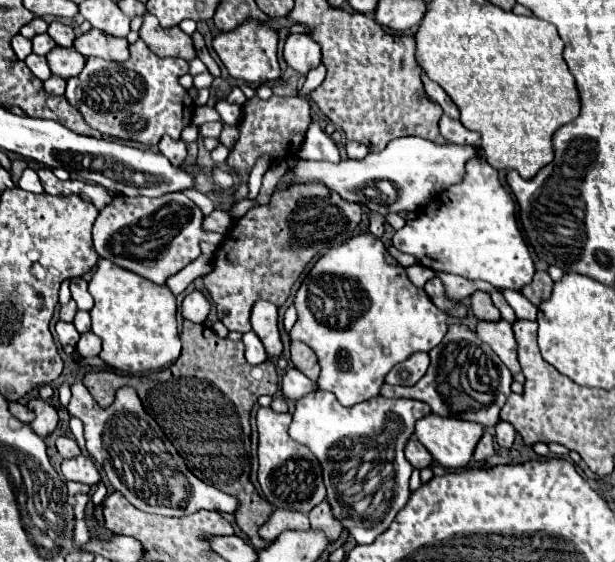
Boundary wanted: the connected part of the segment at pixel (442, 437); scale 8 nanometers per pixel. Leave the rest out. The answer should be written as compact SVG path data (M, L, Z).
M429 415L417 421L415 437L445 469L465 467L483 435L483 427L455 417Z

